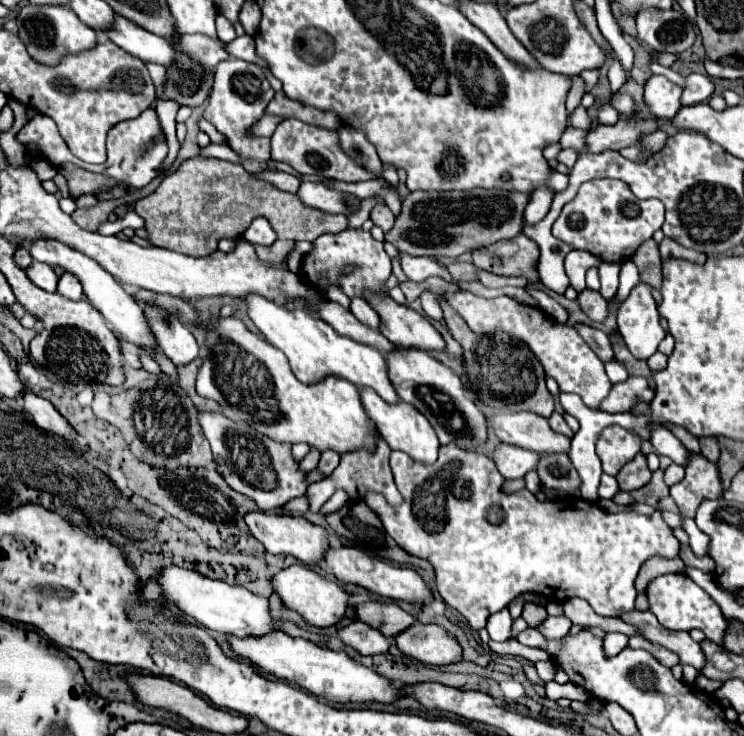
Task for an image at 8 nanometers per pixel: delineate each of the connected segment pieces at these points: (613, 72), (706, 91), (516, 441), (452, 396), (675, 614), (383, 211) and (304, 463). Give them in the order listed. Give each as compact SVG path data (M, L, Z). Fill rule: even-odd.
M615 60L615 62L611 64L611 68L609 68L609 82L611 82L612 94L619 92L619 88L625 84L625 80L627 80L627 76L625 76L621 64Z
M689 74L685 78L681 104L683 106L701 104L703 100L707 100L713 94L713 90L715 90L715 86L713 86L713 82L707 76L703 76L703 74Z
M499 412L489 424L505 444L533 450L537 454L567 454L571 448L571 438L551 430L549 422L539 414Z
M397 348L395 352L387 354L387 366L397 396L403 402L415 406L429 420L441 444L453 442L465 450L479 450L481 446L485 446L487 442L485 414L473 402L471 394L467 392L467 388L463 388L463 382L451 368L435 360L425 350L403 350L403 348Z
M665 574L649 582L647 586L647 598L649 598L649 610L657 616L657 620L667 626L669 630L691 630L699 628L705 632L705 636L717 644L721 644L727 620L721 614L721 608L717 602L699 588L687 574Z
M375 206L371 210L371 220L375 226L379 226L383 232L389 232L395 224L395 216L391 214L391 210L387 206Z
M311 448L309 450L309 454L299 462L299 466L305 470L305 472L311 472L315 466L317 466L317 462L319 462L319 450L315 450L315 448Z

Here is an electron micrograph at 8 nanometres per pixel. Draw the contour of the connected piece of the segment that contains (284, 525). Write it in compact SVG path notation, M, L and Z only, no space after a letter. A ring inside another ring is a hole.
M249 512L245 516L245 522L251 530L251 534L271 552L271 554L291 554L303 564L313 566L315 562L323 560L323 554L331 548L327 530L321 526L311 524L303 516L287 516L287 514L269 514L269 512Z

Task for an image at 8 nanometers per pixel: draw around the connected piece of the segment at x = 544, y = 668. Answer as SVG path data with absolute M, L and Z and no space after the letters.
M551 660L537 662L535 664L535 668L540 679L545 683L554 679L556 673L556 666Z

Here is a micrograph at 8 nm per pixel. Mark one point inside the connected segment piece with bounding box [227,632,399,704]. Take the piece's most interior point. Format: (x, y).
(331, 675)

